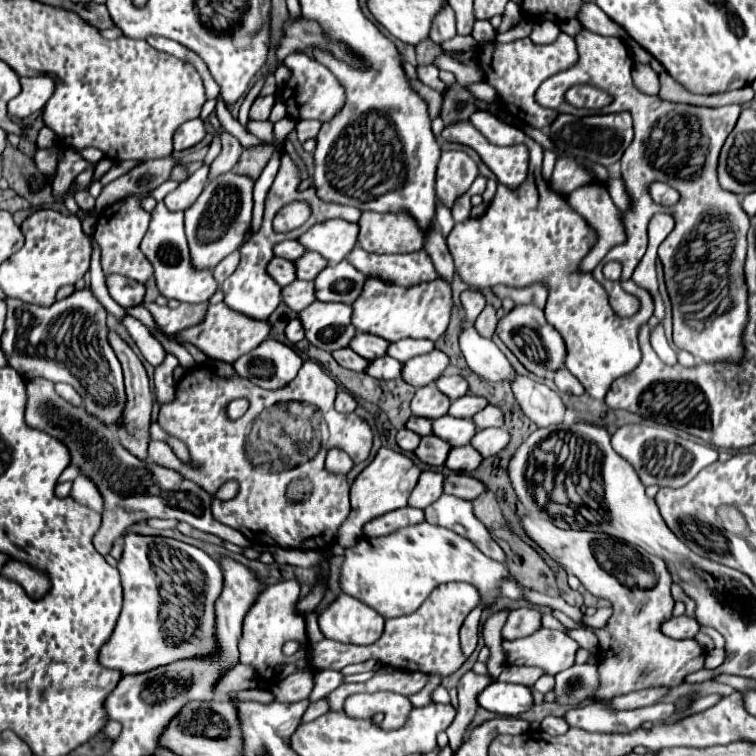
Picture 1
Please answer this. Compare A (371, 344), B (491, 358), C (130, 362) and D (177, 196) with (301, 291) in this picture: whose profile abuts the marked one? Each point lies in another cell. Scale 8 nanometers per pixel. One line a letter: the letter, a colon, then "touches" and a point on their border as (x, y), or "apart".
A: apart
B: apart
C: apart
D: apart

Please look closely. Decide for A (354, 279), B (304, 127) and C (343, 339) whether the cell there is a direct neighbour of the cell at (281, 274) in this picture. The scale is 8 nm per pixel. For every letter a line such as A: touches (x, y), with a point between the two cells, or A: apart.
A: apart
B: apart
C: apart

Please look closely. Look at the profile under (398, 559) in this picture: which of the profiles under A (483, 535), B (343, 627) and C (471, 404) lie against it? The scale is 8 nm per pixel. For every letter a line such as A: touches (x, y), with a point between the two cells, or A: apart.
A: touches (466, 538)
B: touches (364, 602)
C: apart

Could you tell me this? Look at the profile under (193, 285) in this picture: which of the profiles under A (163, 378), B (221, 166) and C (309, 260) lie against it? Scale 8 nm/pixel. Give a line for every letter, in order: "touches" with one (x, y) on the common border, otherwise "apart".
A: apart
B: apart
C: apart

